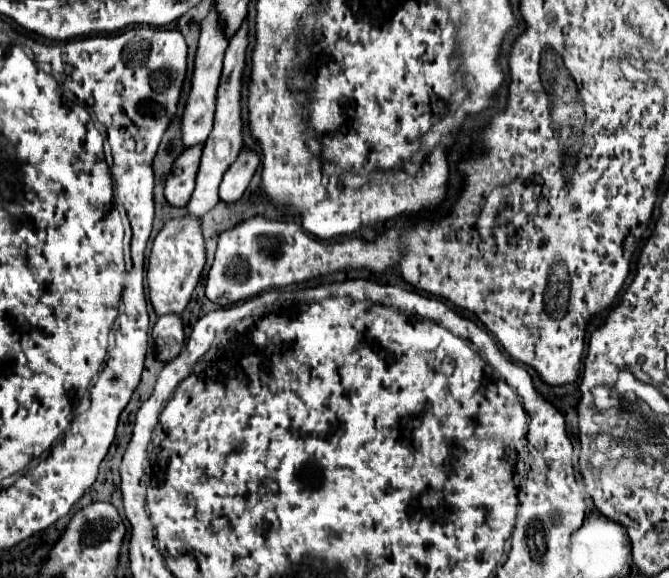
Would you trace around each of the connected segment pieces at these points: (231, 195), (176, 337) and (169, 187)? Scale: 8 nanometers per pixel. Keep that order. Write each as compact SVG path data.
M243 147L239 157L235 159L235 163L227 169L221 187L219 187L219 197L223 201L237 201L241 199L241 195L245 193L245 189L249 187L255 171L259 167L259 155L249 149Z
M163 315L153 327L153 339L157 345L157 359L171 361L185 345L181 315Z
M201 145L189 147L177 157L177 161L165 181L165 199L171 205L185 207L189 203L193 187L195 187L199 161L201 161Z

